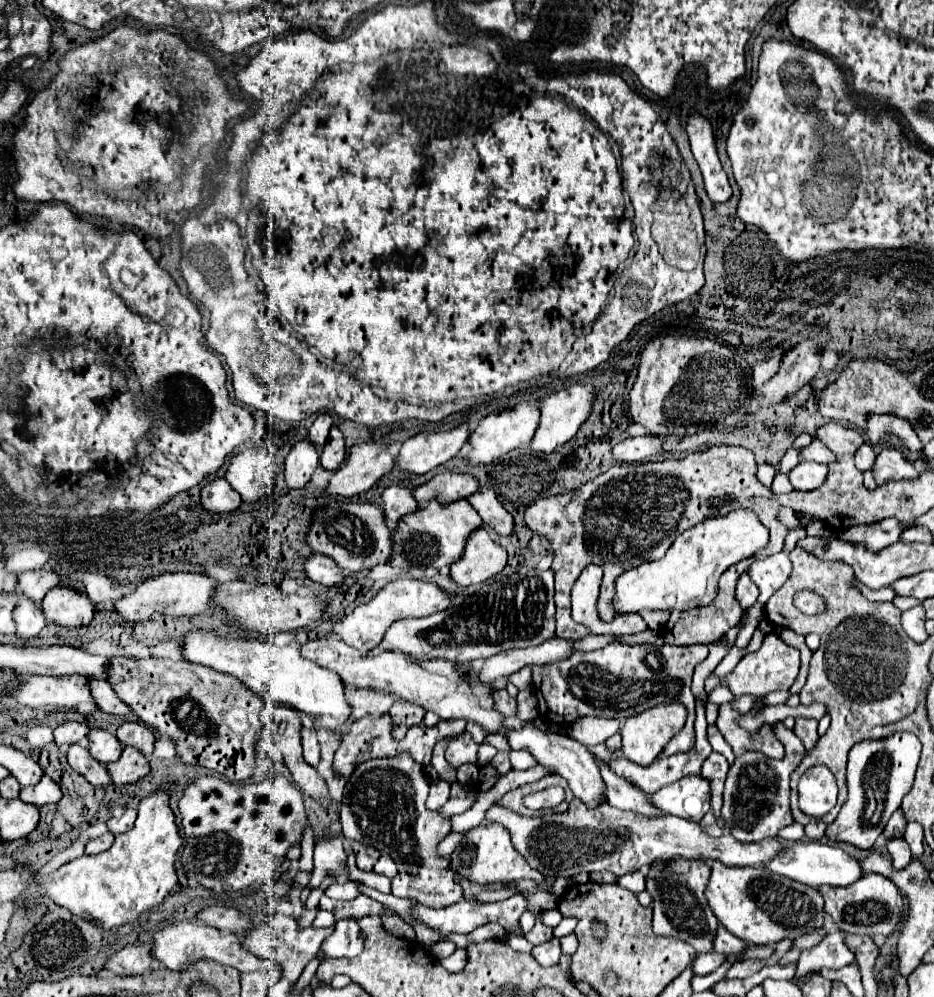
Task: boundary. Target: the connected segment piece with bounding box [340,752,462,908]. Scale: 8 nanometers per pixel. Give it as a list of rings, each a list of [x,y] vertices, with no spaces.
[[[402,752],[394,758],[372,758],[362,762],[350,776],[340,804],[342,836],[378,846],[390,852],[398,864],[398,876],[392,878],[392,894],[398,898],[414,898],[430,908],[444,908],[462,900],[462,888],[452,878],[450,856],[438,856],[436,848],[450,832],[450,818],[426,808],[430,782],[424,768]]]

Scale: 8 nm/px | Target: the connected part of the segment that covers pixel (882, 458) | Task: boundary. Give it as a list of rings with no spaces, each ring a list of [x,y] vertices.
[[[884,448],[872,466],[876,484],[886,484],[890,480],[902,480],[902,478],[916,478],[918,470],[912,462],[908,462],[896,448]]]

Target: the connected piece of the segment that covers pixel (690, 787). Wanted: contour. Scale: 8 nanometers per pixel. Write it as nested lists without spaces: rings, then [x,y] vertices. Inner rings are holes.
[[[700,774],[686,776],[654,792],[652,802],[662,812],[700,822],[710,810],[710,784]]]

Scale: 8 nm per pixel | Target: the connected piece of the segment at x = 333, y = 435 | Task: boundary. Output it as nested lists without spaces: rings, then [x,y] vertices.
[[[332,426],[330,436],[328,436],[328,442],[326,442],[324,452],[322,452],[322,458],[320,458],[320,464],[326,470],[338,470],[338,466],[344,462],[344,456],[346,456],[344,436],[342,436],[342,432],[340,432],[338,426]]]

